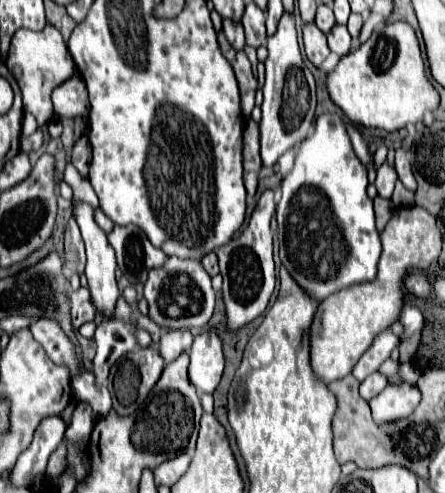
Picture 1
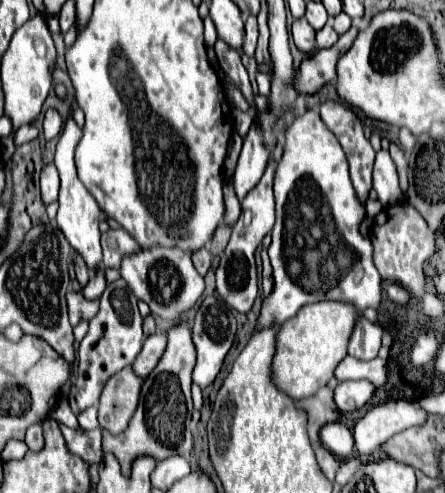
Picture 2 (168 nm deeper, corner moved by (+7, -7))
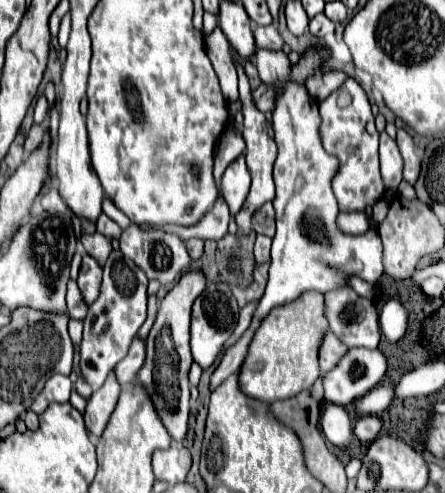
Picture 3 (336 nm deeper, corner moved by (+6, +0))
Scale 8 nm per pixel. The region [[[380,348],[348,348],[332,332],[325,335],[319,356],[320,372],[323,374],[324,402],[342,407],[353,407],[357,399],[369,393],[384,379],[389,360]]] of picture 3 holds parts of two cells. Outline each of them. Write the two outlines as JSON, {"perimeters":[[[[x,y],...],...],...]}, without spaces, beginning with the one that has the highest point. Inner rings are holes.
{"perimeters":[[[[332,332],[326,333],[320,349],[320,372],[327,373],[332,371],[340,363],[341,359],[347,355],[347,352],[348,345],[338,340],[338,337]]],[[[348,348],[347,355],[341,359],[332,371],[322,373],[324,377],[322,380],[324,402],[342,405],[342,407],[353,407],[357,399],[361,399],[363,395],[369,393],[384,379],[385,373],[389,369],[389,360],[385,357],[380,348]]]]}

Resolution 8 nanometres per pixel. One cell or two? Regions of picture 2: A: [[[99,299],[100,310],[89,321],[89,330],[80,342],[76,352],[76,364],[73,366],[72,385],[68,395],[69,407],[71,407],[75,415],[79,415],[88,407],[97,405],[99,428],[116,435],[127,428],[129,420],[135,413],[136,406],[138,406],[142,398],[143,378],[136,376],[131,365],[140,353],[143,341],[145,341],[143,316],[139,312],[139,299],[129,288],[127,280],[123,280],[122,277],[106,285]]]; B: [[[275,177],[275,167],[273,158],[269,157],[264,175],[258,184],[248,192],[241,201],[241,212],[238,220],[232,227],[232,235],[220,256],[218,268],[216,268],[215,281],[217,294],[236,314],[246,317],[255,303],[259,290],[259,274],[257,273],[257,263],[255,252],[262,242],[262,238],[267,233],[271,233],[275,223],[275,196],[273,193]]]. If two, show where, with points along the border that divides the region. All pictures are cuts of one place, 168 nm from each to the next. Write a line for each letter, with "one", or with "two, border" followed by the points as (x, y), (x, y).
A: two, border (130, 366), (122, 367), (103, 385), (98, 395), (98, 405)
B: one

